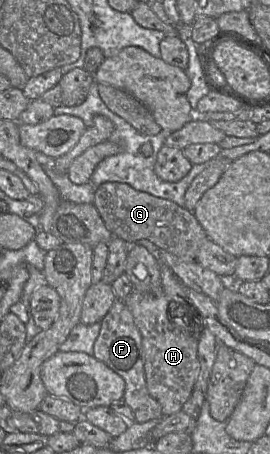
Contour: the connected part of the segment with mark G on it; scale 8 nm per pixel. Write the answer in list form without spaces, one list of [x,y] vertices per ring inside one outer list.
[[[104,182],[97,186],[93,205],[113,236],[128,244],[146,239],[160,251],[167,251],[184,261],[195,260],[199,246],[207,238],[192,212],[170,200],[138,191],[125,183]]]

